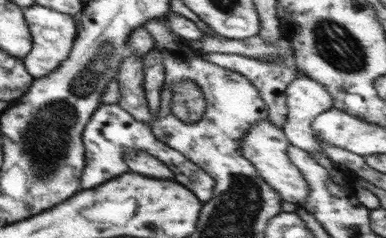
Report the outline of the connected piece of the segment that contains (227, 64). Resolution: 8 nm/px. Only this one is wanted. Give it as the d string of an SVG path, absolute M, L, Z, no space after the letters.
M201 53L201 57L247 77L248 81L260 92L261 98L267 105L269 122L272 123L272 125L276 125L278 128L284 129L284 123L286 123L288 115L285 89L288 87L288 84L298 76L295 65L289 63L288 60L290 60L290 58L287 57L287 55L283 55L281 59L278 59L278 61L274 63L264 61L264 59L256 59L255 57L236 55L236 53Z

